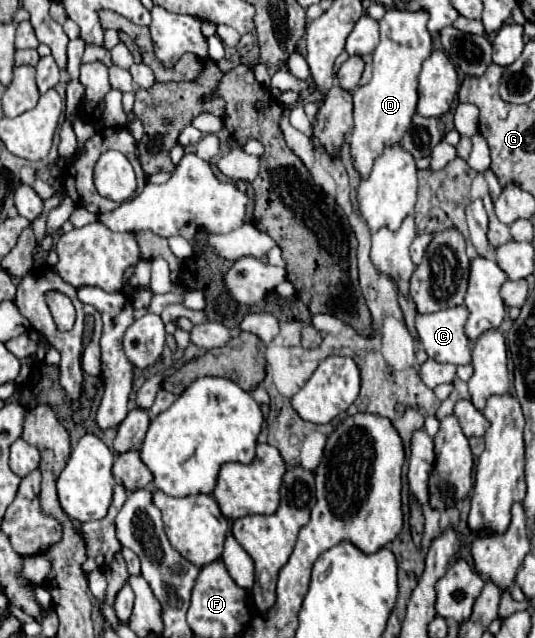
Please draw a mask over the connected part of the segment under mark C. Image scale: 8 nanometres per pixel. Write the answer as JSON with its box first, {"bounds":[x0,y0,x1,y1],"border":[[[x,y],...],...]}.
{"bounds":[416,307,472,365],"border":[[[454,307],[416,317],[418,339],[430,359],[452,365],[472,363],[472,343],[464,333],[466,319],[466,307]]]}

